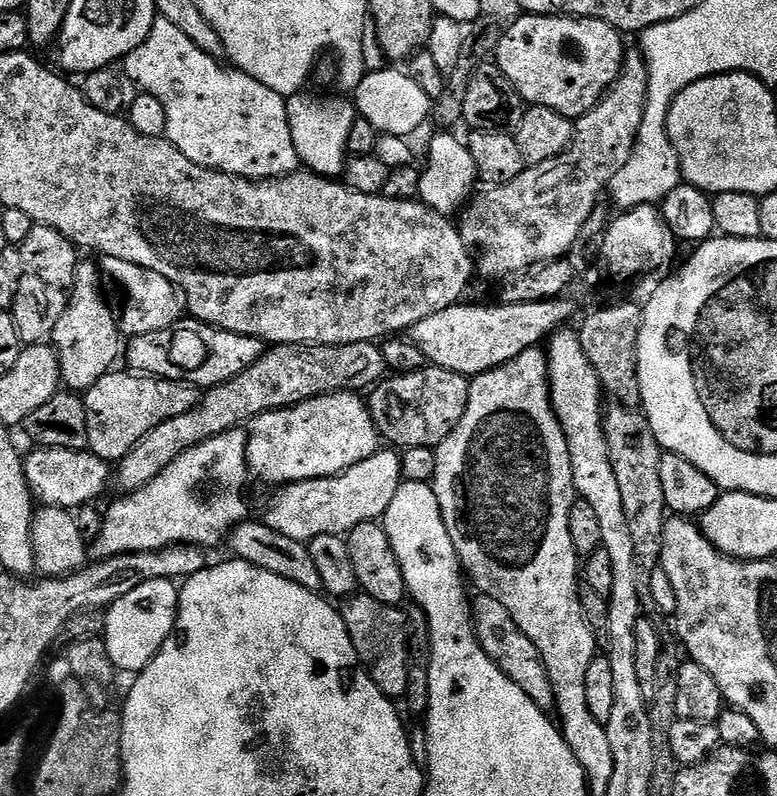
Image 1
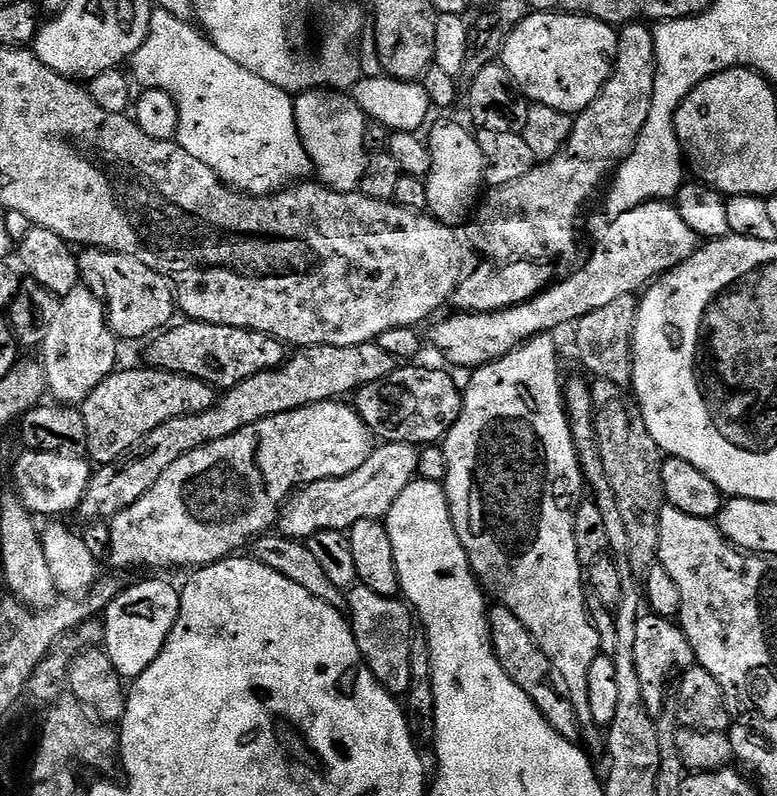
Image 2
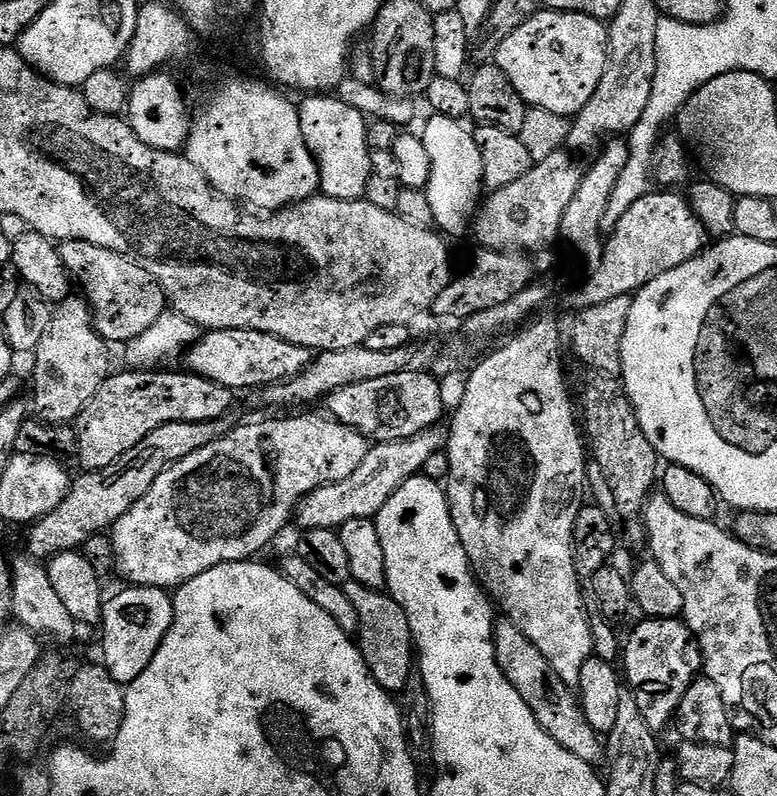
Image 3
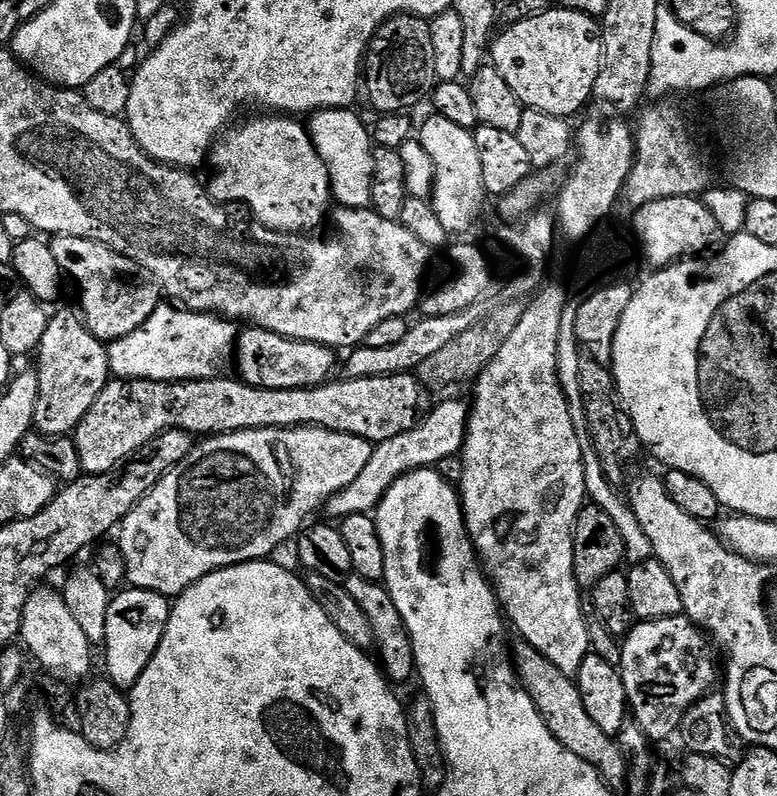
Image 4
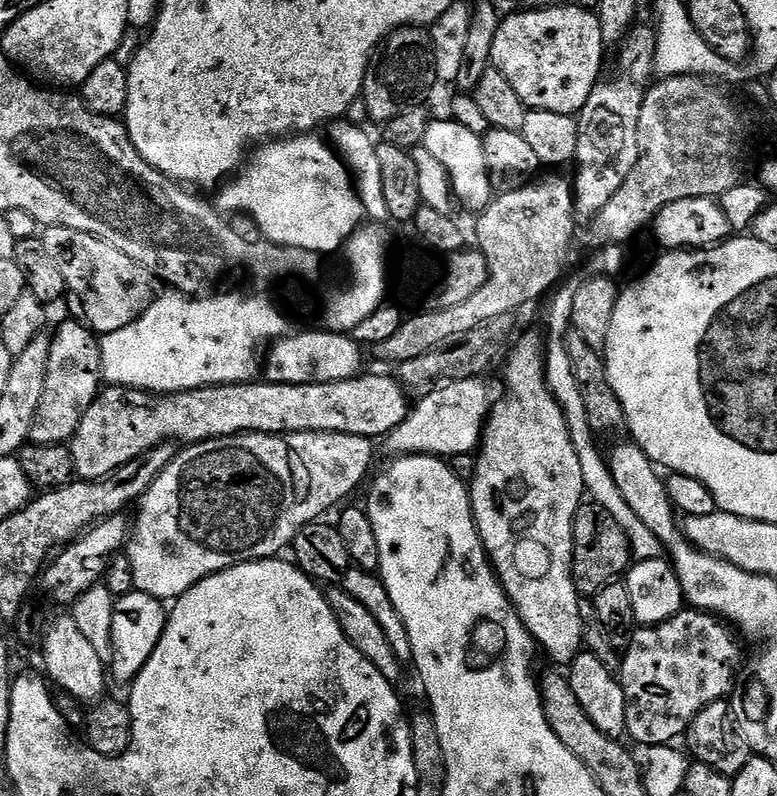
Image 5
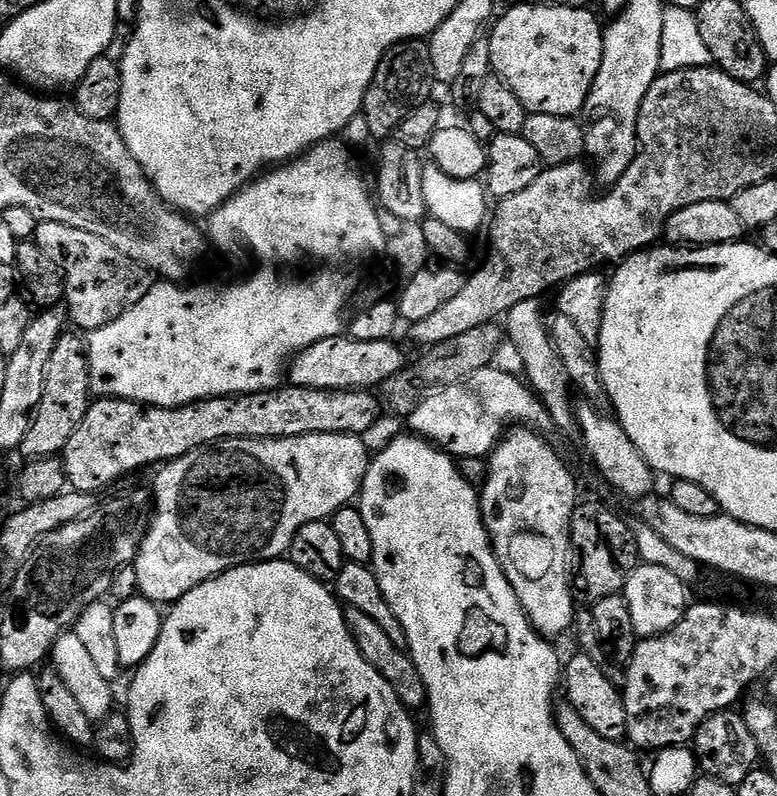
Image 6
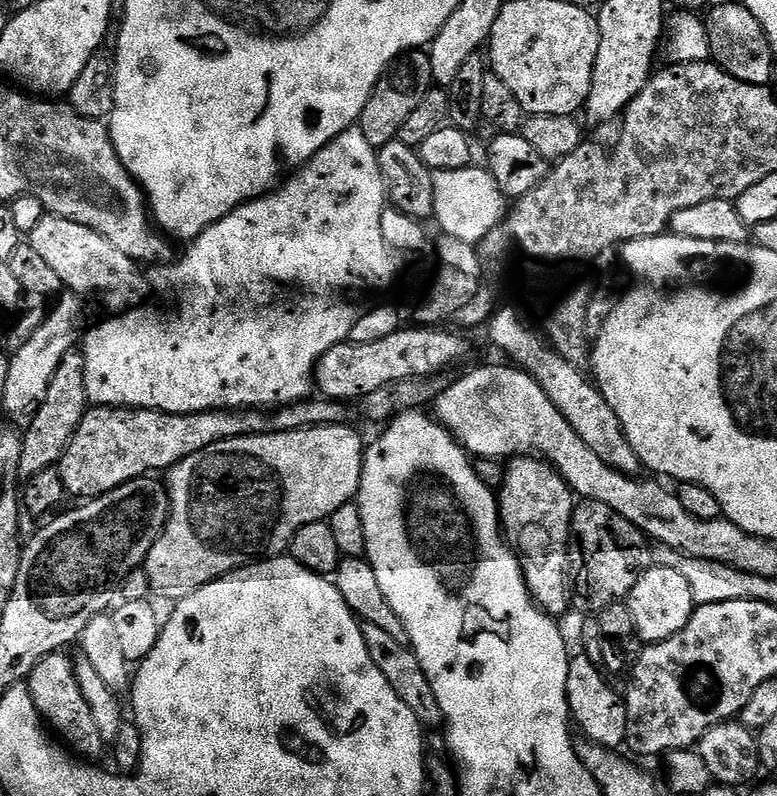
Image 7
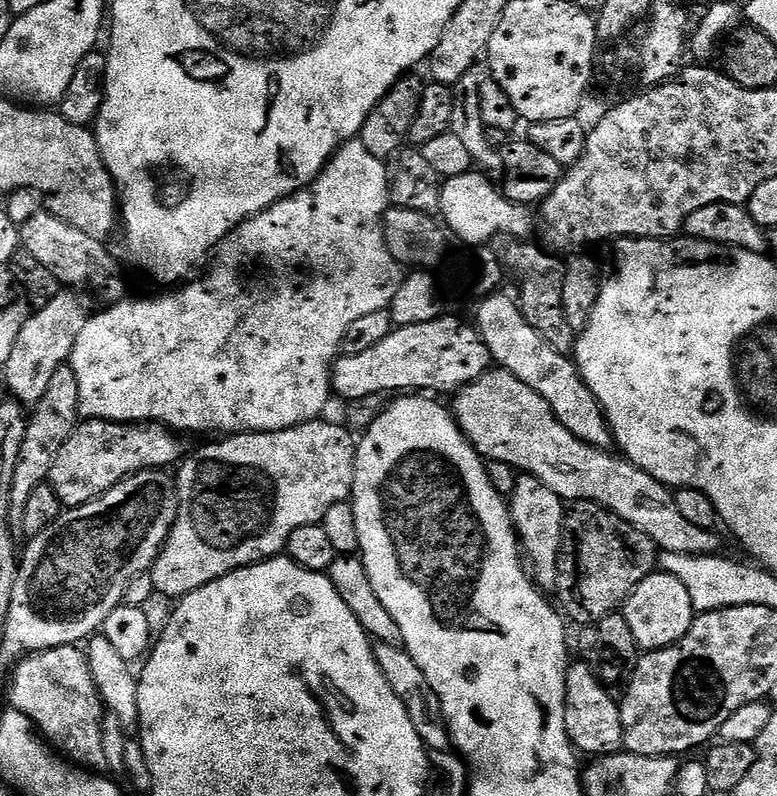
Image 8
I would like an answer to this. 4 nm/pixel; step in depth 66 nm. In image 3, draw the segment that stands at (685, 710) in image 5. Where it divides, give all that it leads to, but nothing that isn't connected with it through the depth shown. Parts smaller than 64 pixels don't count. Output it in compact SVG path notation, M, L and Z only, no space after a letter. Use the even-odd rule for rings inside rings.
M641 619L641 624L629 634L622 644L622 676L627 687L646 718L646 726L661 730L673 723L676 707L682 702L682 694L697 679L701 667L700 650L696 639L683 619L649 620Z

